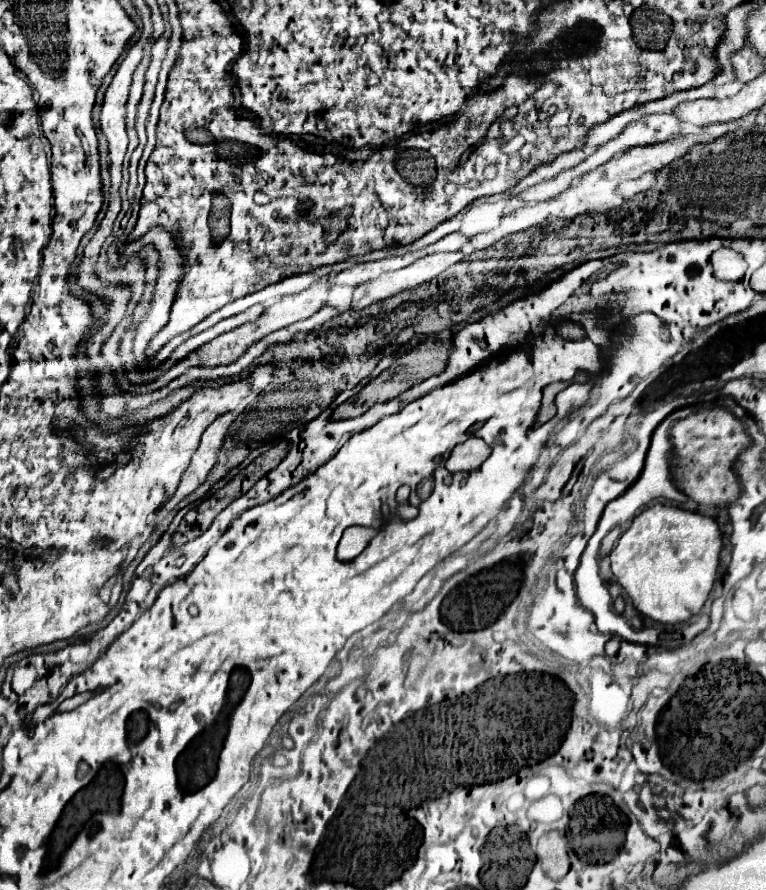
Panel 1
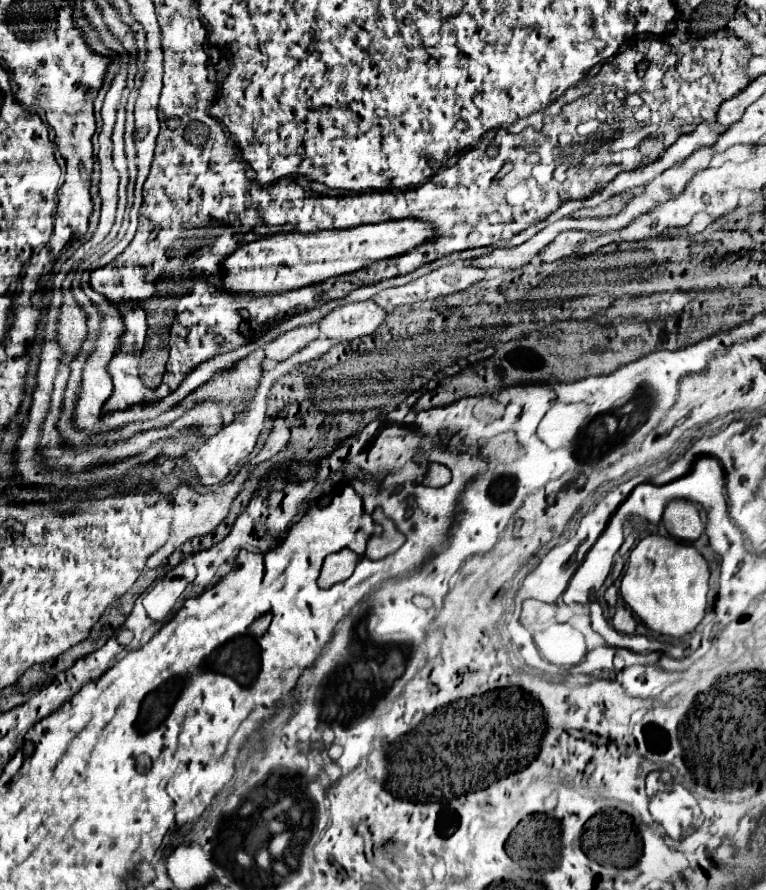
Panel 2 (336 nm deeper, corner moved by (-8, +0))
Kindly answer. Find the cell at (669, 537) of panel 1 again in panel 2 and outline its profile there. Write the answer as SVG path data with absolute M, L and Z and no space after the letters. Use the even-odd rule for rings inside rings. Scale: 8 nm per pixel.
M648 534L630 552L628 566L620 584L620 594L632 612L658 634L680 638L694 632L704 618L710 570L704 556L686 542Z

